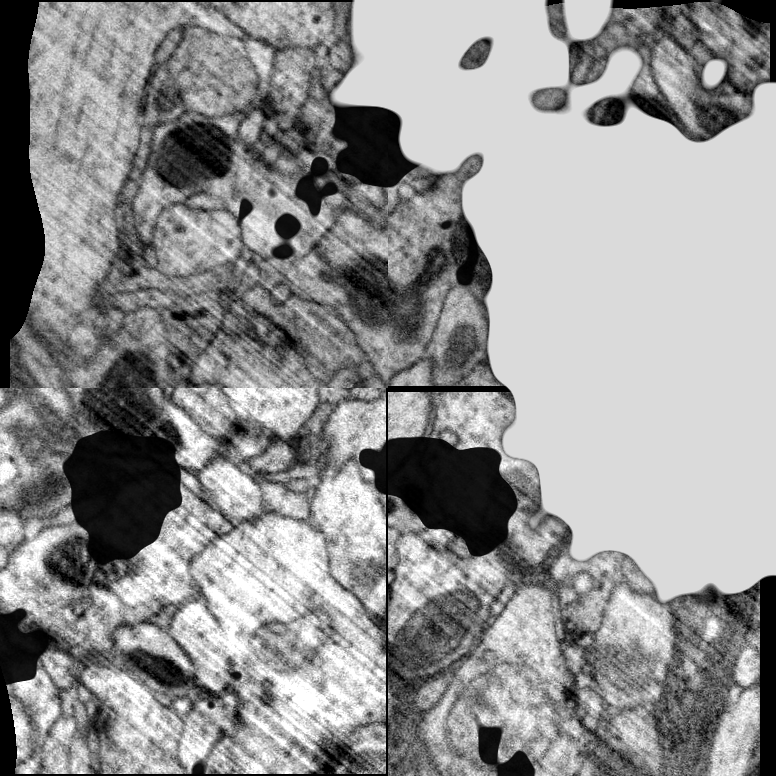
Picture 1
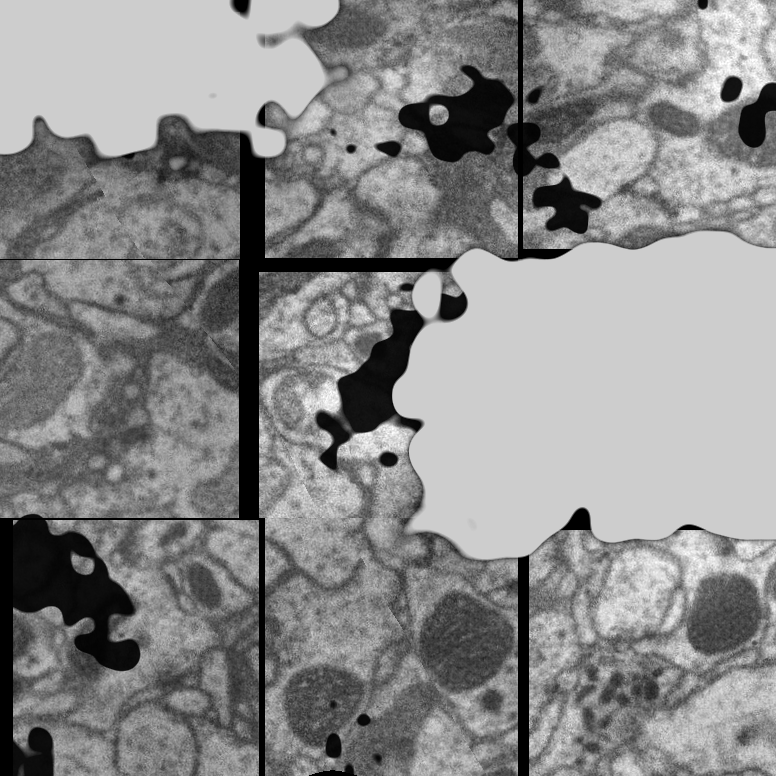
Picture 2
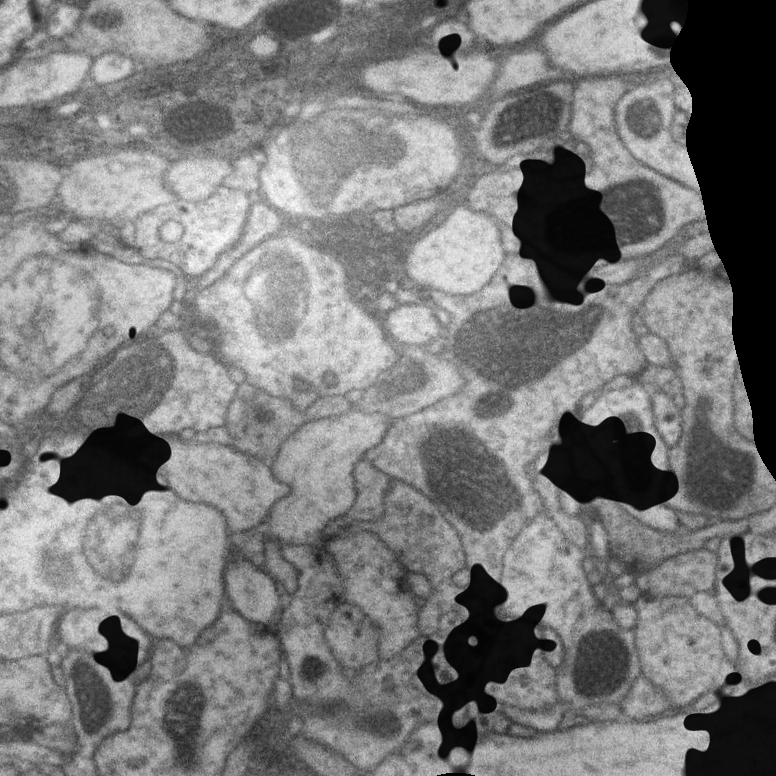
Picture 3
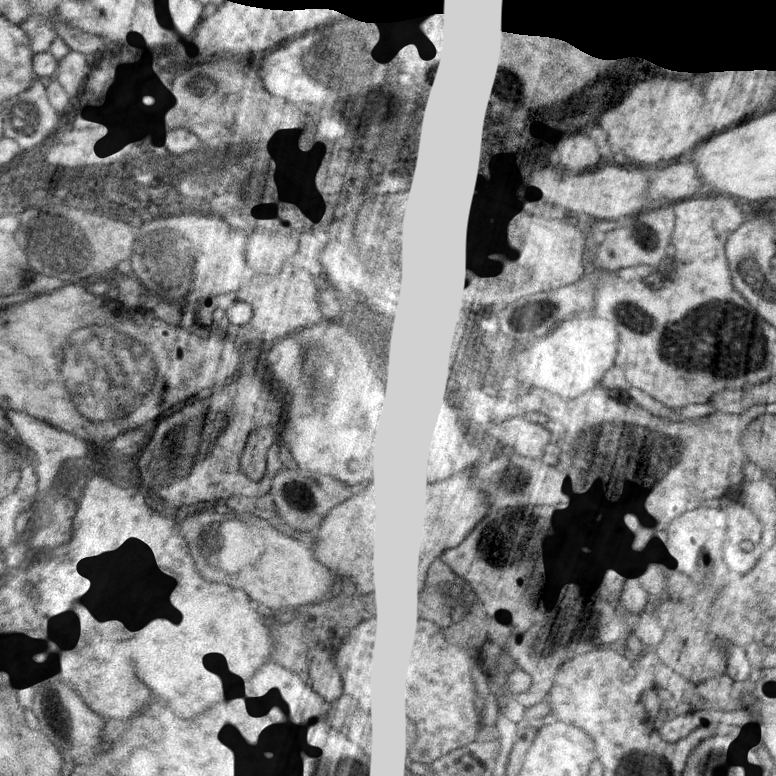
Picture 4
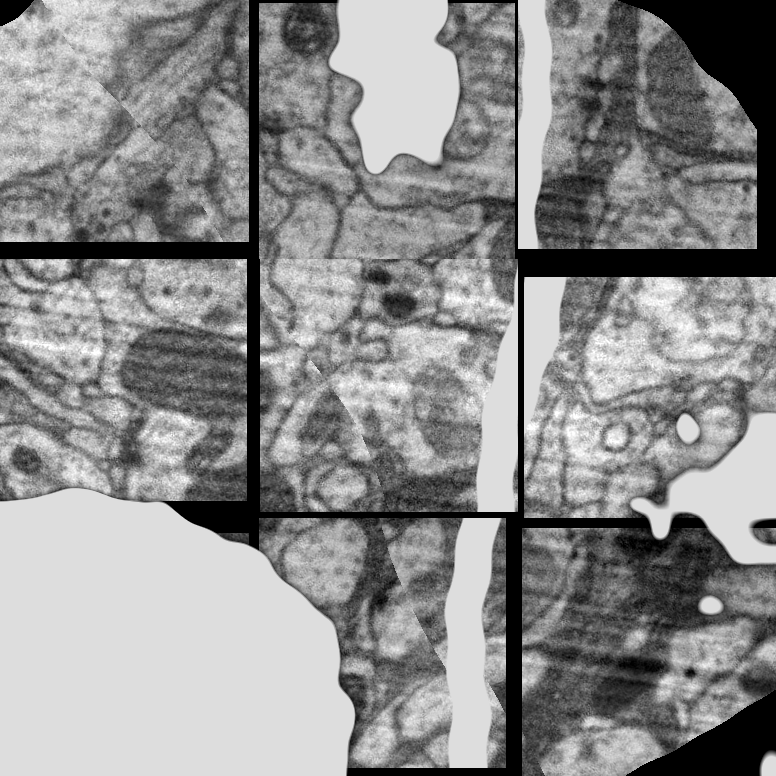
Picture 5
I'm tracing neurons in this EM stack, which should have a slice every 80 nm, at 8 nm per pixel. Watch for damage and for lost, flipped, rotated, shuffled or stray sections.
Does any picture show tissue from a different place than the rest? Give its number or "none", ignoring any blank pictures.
none

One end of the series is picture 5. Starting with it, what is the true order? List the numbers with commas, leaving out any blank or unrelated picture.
5, 3, 1, 4, 2

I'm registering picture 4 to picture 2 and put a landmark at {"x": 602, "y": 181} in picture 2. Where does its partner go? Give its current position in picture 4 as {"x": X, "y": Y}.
{"x": 573, "y": 376}

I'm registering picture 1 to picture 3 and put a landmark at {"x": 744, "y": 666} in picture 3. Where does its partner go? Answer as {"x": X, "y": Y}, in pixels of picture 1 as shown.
{"x": 197, "y": 13}

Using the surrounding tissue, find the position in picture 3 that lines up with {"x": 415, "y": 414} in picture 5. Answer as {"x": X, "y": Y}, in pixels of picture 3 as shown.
{"x": 306, "y": 311}

